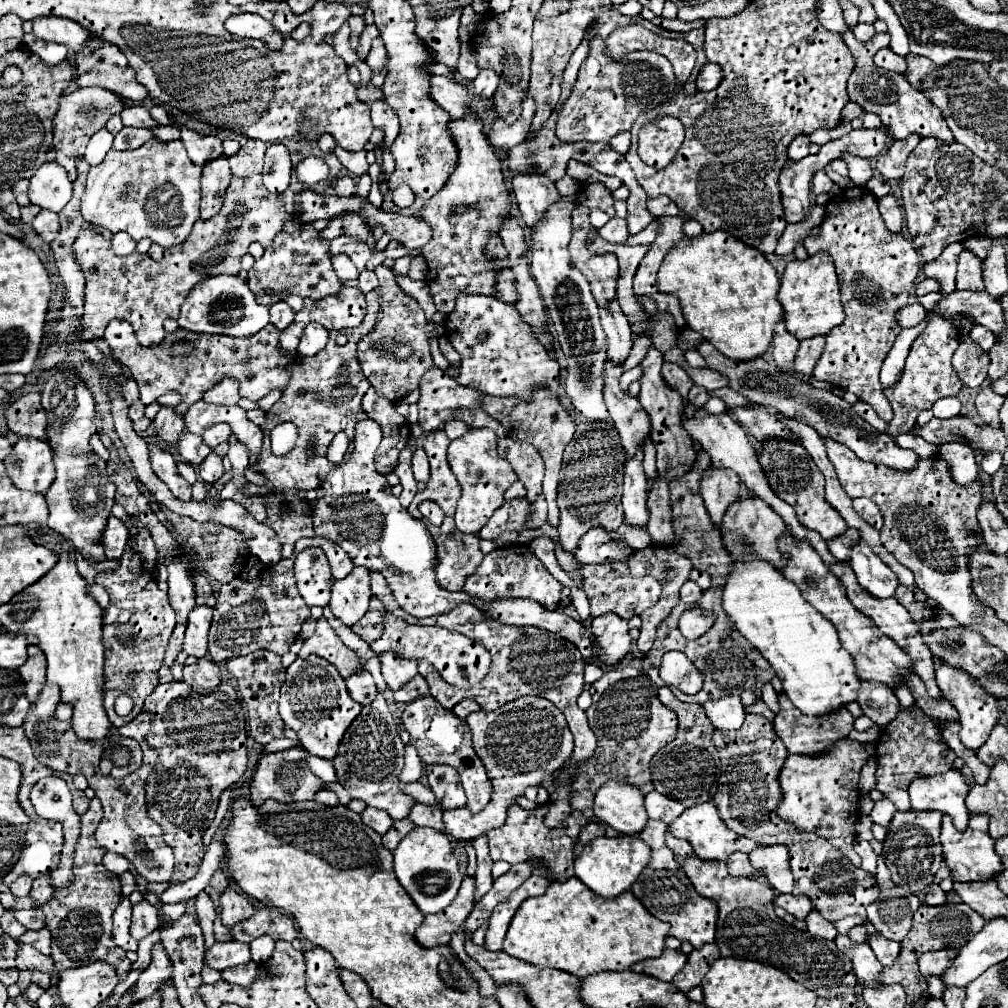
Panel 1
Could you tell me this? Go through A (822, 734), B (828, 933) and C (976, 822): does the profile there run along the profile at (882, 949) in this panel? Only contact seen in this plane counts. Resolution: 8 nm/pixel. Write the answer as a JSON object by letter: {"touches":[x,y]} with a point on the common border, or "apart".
{"A":"apart","B":"apart","C":"apart"}

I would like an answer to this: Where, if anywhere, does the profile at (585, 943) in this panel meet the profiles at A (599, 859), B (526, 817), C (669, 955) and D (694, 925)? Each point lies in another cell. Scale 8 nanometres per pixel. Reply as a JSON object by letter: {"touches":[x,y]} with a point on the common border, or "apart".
{"A":{"touches":[595,893]},"B":{"touches":[562,880]},"C":{"touches":[646,958]},"D":{"touches":[650,912]}}

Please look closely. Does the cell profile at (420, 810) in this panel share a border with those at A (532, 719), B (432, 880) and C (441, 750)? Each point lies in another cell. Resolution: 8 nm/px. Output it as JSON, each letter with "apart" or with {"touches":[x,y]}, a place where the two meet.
{"A":{"touches":[442,821]},"B":{"touches":[430,827]},"C":"apart"}

